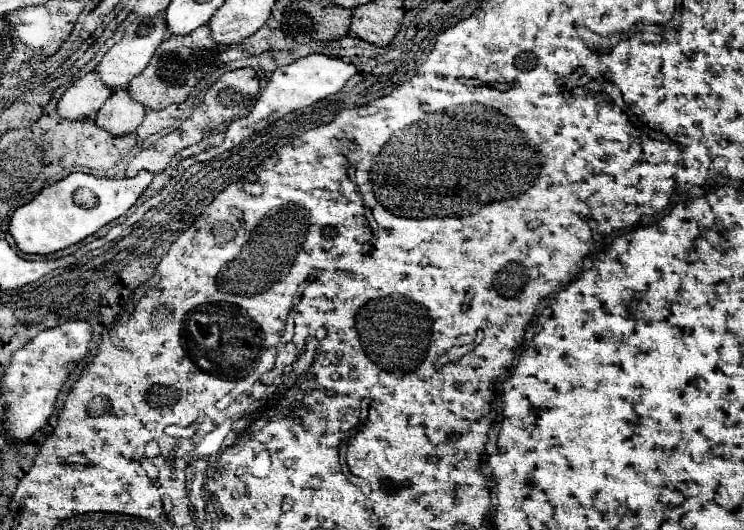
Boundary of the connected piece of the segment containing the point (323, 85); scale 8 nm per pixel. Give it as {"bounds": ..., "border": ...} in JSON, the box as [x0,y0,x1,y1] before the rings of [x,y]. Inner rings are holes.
{"bounds":[196,54,356,162],"border":[[[310,54],[306,58],[300,58],[288,66],[282,66],[282,68],[276,68],[268,80],[268,86],[264,88],[262,96],[258,98],[256,106],[252,108],[252,112],[246,116],[246,118],[240,118],[240,120],[234,120],[228,130],[226,130],[226,138],[220,146],[212,148],[212,150],[206,150],[202,152],[200,156],[196,156],[198,162],[204,162],[204,160],[210,160],[226,150],[232,150],[234,146],[238,146],[246,136],[266,128],[268,124],[272,124],[274,120],[294,112],[294,110],[300,110],[300,108],[306,108],[318,100],[324,100],[326,96],[330,94],[336,94],[344,88],[344,84],[348,82],[350,76],[356,74],[356,68],[340,58],[330,58],[330,56],[324,56],[324,54]]]}

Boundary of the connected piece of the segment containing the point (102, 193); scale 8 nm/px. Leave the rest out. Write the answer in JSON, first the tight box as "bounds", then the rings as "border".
{"bounds":[10,172,152,254],"border":[[[140,172],[134,178],[96,178],[90,174],[70,174],[60,182],[44,188],[32,202],[20,206],[10,220],[10,234],[16,240],[16,246],[24,254],[52,254],[62,248],[74,246],[106,226],[108,222],[120,218],[126,210],[130,210],[140,194],[152,182],[150,172]]]}

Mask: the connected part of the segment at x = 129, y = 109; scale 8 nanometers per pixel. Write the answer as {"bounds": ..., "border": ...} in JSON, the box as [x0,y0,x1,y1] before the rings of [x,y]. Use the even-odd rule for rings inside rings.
{"bounds":[96,88,146,136],"border":[[[120,88],[112,92],[112,96],[98,110],[96,124],[116,136],[122,136],[134,132],[140,126],[144,112],[146,108],[128,94],[128,88]]]}

